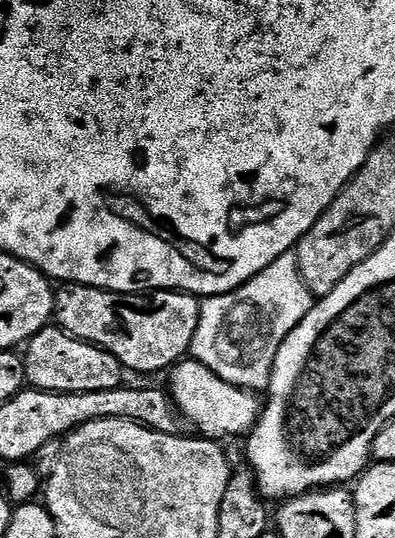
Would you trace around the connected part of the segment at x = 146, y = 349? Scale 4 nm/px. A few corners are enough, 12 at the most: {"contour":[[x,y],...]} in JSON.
{"contour":[[56,291],[61,331],[129,372],[164,371],[191,352],[201,300]]}

